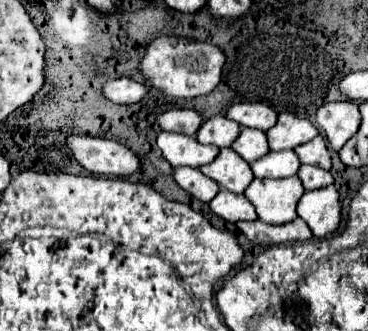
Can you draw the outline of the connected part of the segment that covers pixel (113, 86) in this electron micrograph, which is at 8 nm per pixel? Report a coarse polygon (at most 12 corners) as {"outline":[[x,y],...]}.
{"outline":[[128,77],[110,79],[102,93],[112,103],[132,105],[150,91]]}

